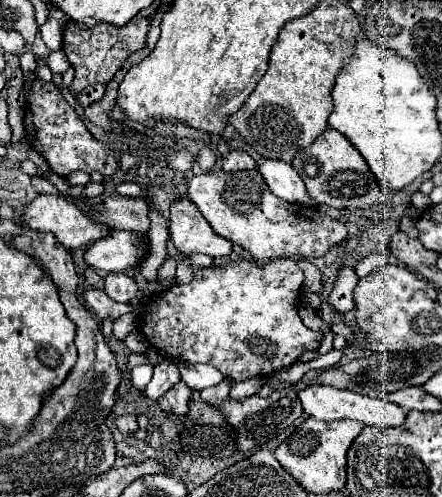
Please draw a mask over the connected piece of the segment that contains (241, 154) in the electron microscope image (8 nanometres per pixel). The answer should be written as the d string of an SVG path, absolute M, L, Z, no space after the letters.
M229 151L223 157L223 169L225 171L241 171L241 169L253 169L255 161L245 151Z

